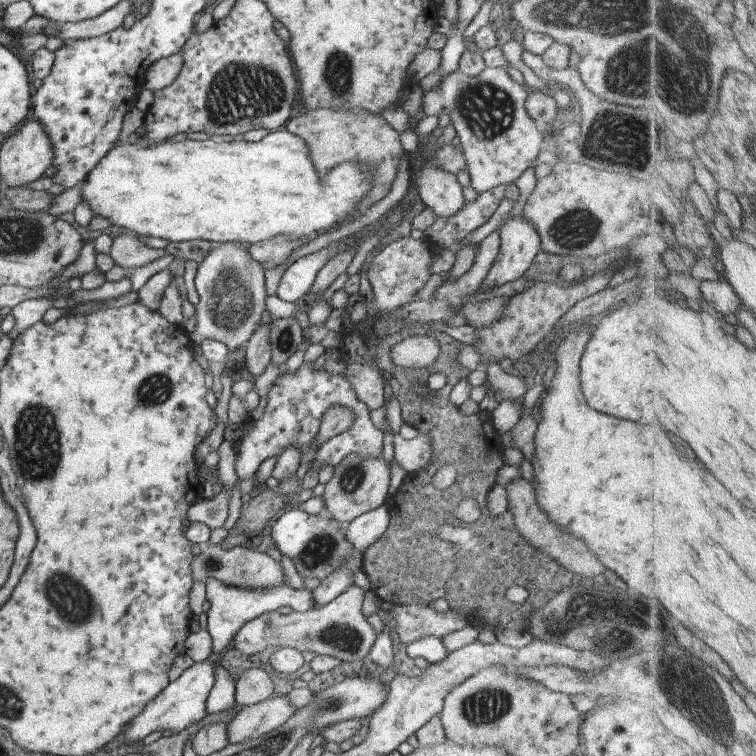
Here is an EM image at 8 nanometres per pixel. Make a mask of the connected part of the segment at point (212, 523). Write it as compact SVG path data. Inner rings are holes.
M221 487L211 499L200 499L190 505L185 512L186 520L204 523L210 531L222 527L227 518L229 492L226 488Z

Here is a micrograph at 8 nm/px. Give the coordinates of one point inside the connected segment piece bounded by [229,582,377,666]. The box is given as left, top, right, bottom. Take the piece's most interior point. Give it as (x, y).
(337, 629)

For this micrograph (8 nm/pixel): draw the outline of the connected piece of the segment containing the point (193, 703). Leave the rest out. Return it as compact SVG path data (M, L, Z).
M207 658L203 662L193 663L191 667L187 667L155 699L147 703L137 716L132 716L132 719L128 720L128 723L120 730L124 743L131 746L141 742L149 732L154 730L170 730L171 734L178 735L191 726L195 726L206 715L204 702L214 681L214 664L215 662L210 663Z

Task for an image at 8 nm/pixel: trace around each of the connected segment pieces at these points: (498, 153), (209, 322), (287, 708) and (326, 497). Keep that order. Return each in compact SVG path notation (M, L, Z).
M486 66L479 74L472 77L456 69L443 76L435 90L421 91L420 115L437 117L441 112L449 114L449 122L459 139L460 153L468 170L469 184L475 192L480 193L498 184L507 185L514 182L545 148L543 132L529 118L524 107L527 93L527 87L512 80L503 67Z
M224 242L213 245L198 264L193 286L198 300L194 306L194 331L186 333L193 345L203 339L221 341L228 352L244 346L253 327L259 323L264 307L263 269L248 252L249 246Z
M286 695L269 698L244 707L226 726L227 745L242 743L267 734L285 722L296 708L289 705Z
M346 456L333 470L324 484L322 493L323 513L347 524L363 513L375 510L389 502L389 467L382 460L364 459L360 456Z

